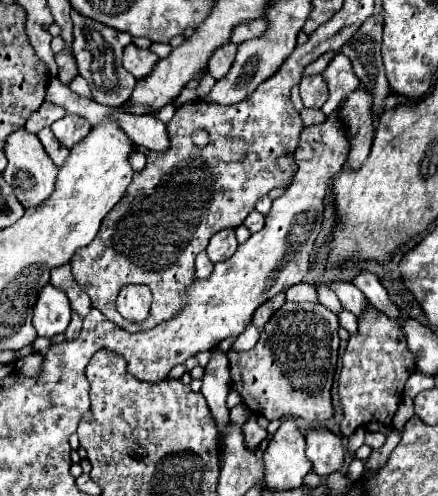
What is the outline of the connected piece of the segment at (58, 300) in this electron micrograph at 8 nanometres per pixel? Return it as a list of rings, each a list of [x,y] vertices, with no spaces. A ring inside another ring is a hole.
[[[46,284],[40,290],[38,300],[34,304],[32,324],[38,336],[52,338],[56,334],[64,334],[64,330],[70,324],[70,314],[72,314],[72,308],[70,308],[68,296],[60,288]]]

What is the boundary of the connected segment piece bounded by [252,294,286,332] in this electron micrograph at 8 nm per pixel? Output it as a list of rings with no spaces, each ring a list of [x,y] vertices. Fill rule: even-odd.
[[[280,294],[280,296],[276,296],[272,302],[268,302],[268,304],[264,304],[264,306],[260,306],[260,310],[256,310],[256,314],[254,314],[254,326],[262,332],[264,330],[264,326],[266,326],[266,322],[272,318],[272,314],[282,306],[286,302],[286,298],[284,298],[284,294]]]

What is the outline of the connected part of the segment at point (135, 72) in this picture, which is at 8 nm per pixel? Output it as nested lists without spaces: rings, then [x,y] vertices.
[[[128,44],[124,48],[124,68],[134,76],[134,78],[144,78],[146,74],[152,72],[152,64],[158,62],[158,56],[152,50],[142,50],[136,48],[134,44]]]

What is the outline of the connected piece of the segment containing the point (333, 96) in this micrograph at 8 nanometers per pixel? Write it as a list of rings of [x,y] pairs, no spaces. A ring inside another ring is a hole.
[[[342,52],[336,54],[336,58],[328,64],[328,68],[324,70],[322,76],[326,78],[328,90],[330,90],[330,98],[322,106],[322,112],[326,116],[330,116],[330,114],[334,114],[340,108],[344,98],[359,87],[360,80],[354,73],[350,58],[344,56]]]

